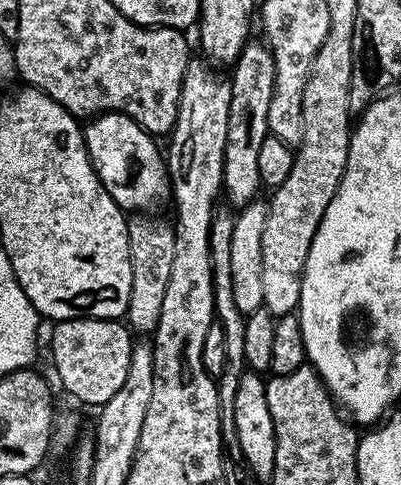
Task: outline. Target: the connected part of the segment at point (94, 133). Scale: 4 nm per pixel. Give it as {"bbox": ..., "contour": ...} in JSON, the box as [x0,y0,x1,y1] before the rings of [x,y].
{"bbox":[83,111,169,213],"contour":[[[109,111],[106,115],[96,115],[90,120],[91,124],[83,127],[83,140],[87,146],[87,152],[91,158],[93,169],[101,181],[101,185],[113,197],[115,204],[125,213],[147,213],[159,203],[159,199],[166,200],[169,195],[169,180],[167,177],[167,165],[164,152],[156,140],[144,127],[137,125],[127,115],[116,111]]]}

